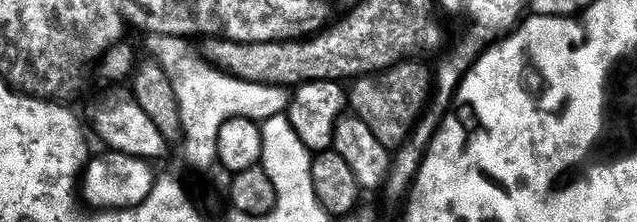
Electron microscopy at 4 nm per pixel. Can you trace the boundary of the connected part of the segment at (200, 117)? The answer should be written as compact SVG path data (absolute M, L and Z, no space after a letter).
M146 33L145 48L154 61L162 64L178 95L181 112L185 158L198 173L207 174L207 162L215 170L222 157L221 134L231 119L253 119L260 124L290 109L291 94L286 87L267 86L242 81L208 64L198 51L191 50L186 38L167 33Z

